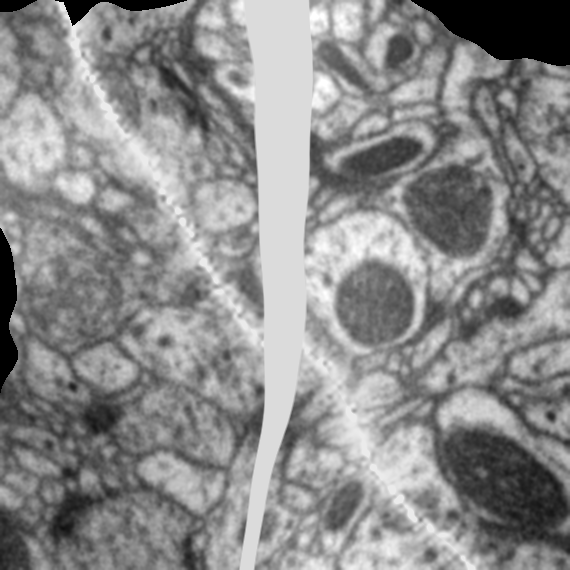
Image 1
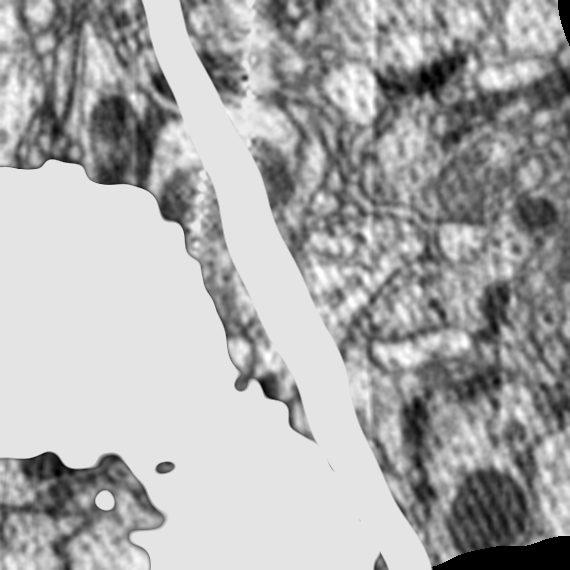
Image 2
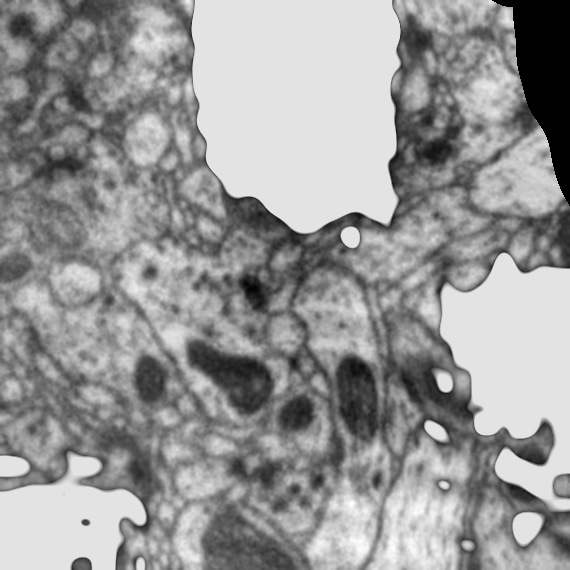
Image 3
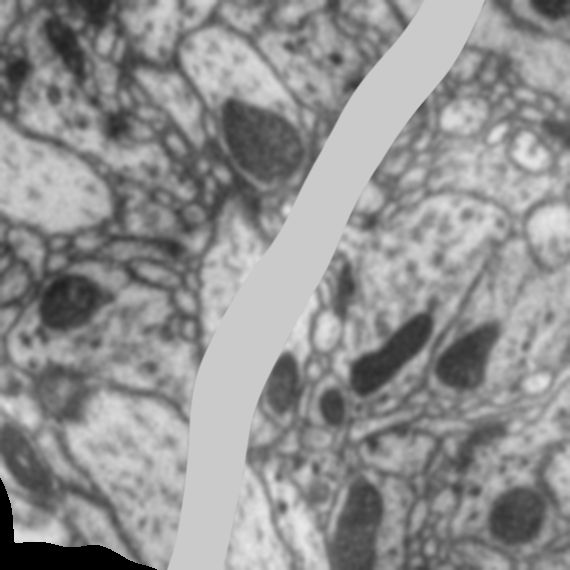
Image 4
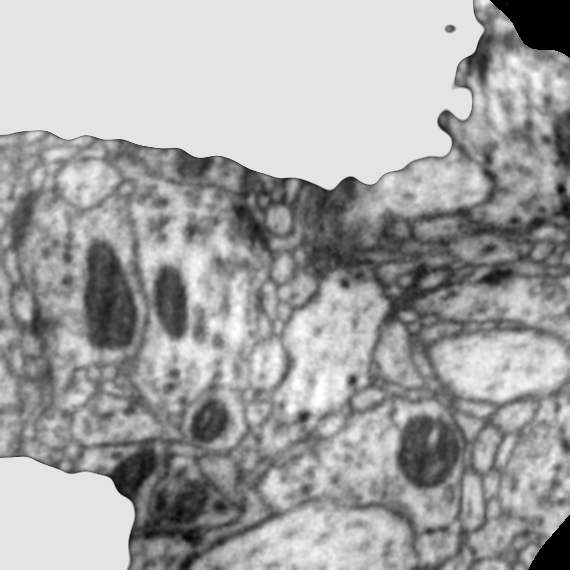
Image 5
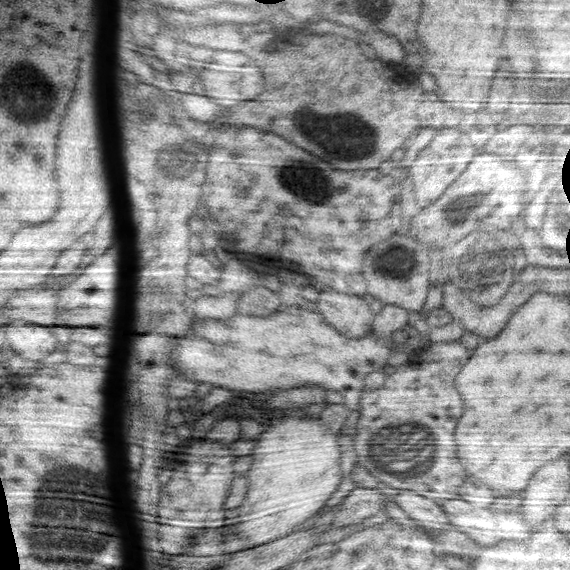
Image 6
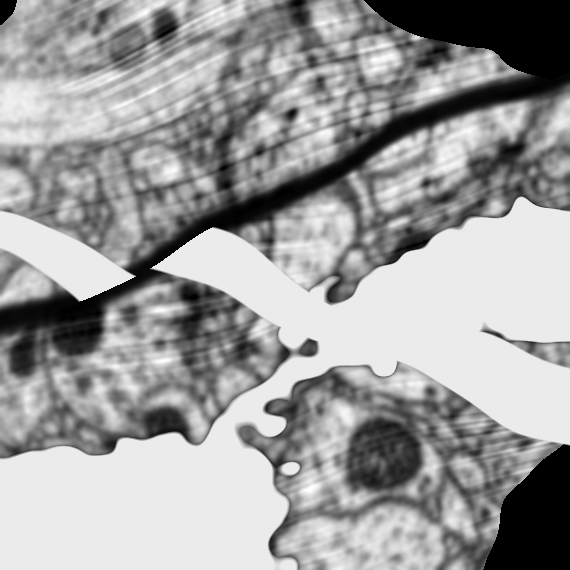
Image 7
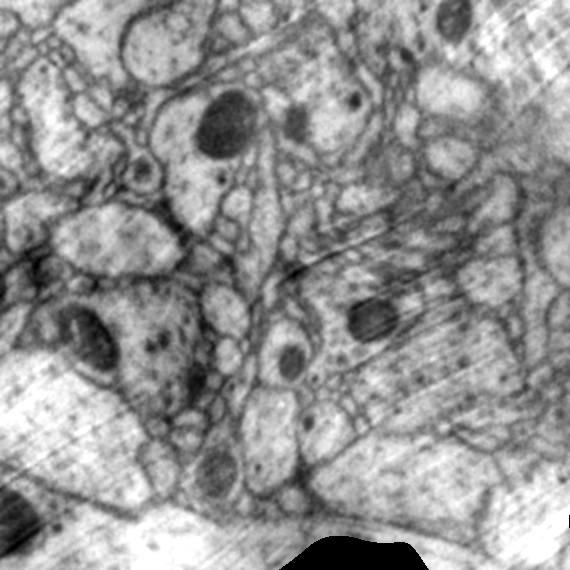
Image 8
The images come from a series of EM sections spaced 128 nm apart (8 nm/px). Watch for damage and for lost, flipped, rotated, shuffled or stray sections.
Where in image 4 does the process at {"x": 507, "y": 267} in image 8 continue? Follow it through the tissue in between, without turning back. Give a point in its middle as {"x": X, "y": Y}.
{"x": 553, "y": 231}

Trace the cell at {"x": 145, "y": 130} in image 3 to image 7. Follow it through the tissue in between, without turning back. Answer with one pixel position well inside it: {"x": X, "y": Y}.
{"x": 161, "y": 167}

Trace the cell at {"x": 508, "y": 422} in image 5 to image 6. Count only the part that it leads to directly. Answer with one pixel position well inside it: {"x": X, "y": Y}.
{"x": 250, "y": 563}

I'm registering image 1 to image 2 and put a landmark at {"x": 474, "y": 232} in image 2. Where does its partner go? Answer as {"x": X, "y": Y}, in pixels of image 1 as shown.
{"x": 86, "y": 358}

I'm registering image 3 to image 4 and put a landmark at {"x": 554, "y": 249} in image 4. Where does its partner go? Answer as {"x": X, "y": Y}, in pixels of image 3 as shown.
{"x": 71, "y": 290}

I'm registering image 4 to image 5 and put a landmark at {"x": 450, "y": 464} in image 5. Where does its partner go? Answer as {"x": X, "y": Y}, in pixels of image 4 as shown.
{"x": 43, "y": 303}

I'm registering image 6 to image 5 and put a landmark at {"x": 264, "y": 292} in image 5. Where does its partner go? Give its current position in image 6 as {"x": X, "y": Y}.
{"x": 276, "y": 278}

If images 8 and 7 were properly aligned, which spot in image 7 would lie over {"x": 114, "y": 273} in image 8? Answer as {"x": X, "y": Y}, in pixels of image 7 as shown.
{"x": 344, "y": 385}

